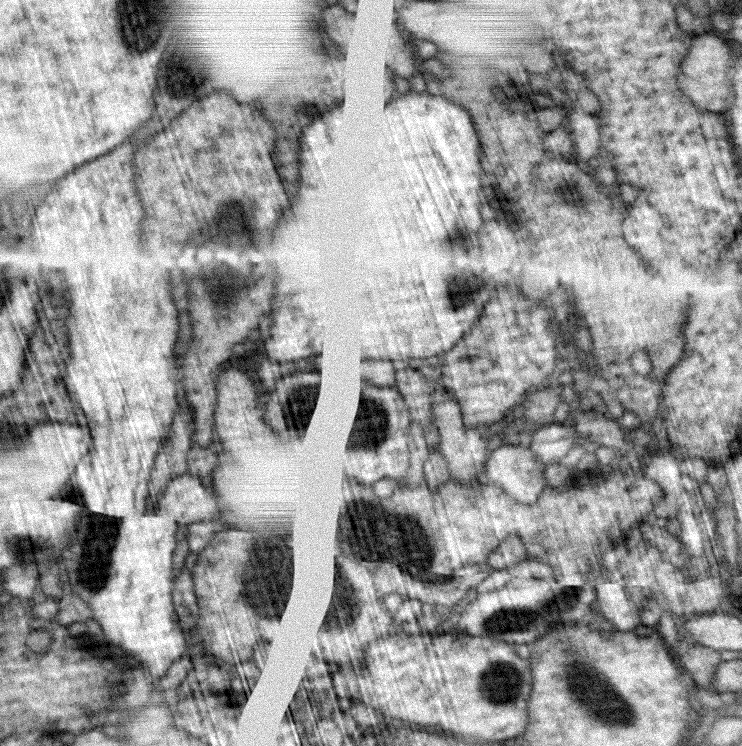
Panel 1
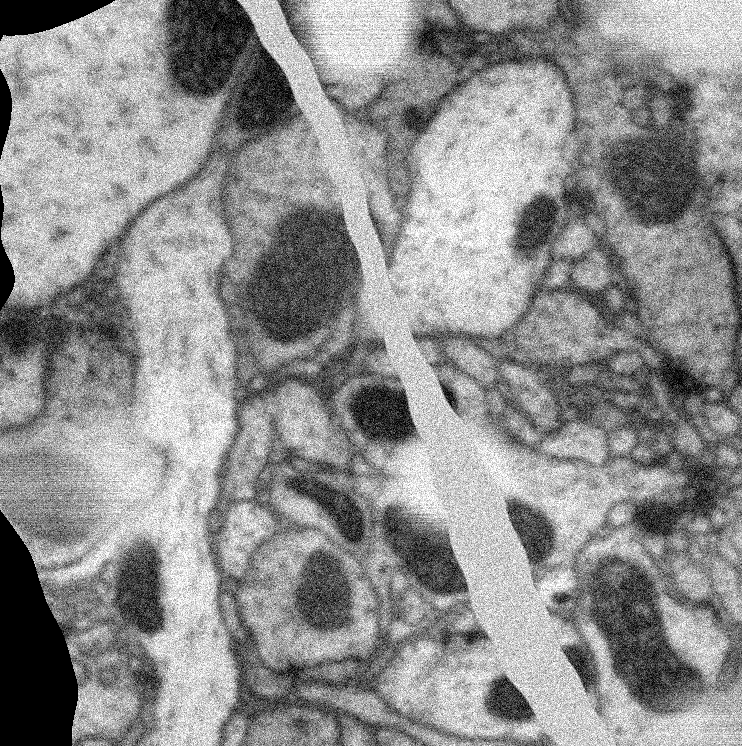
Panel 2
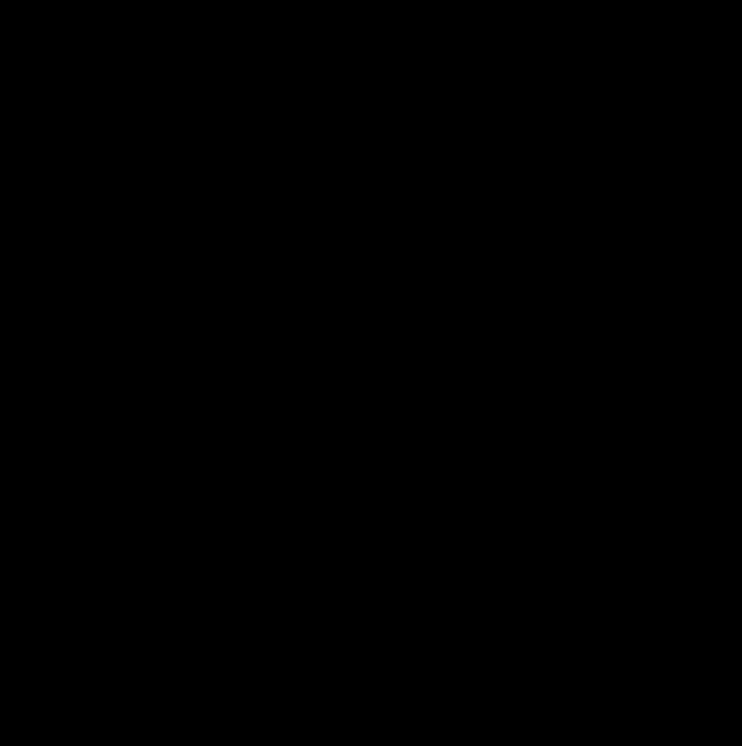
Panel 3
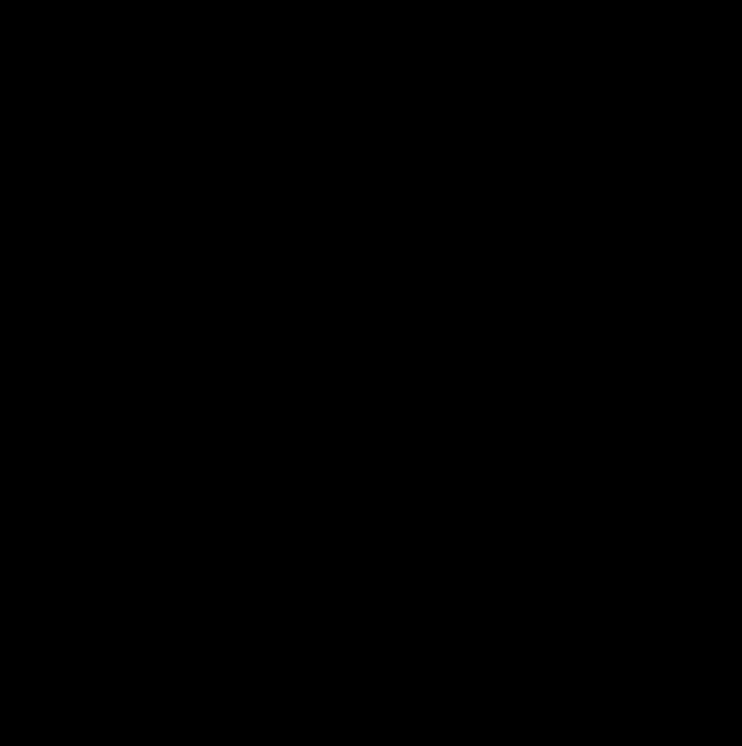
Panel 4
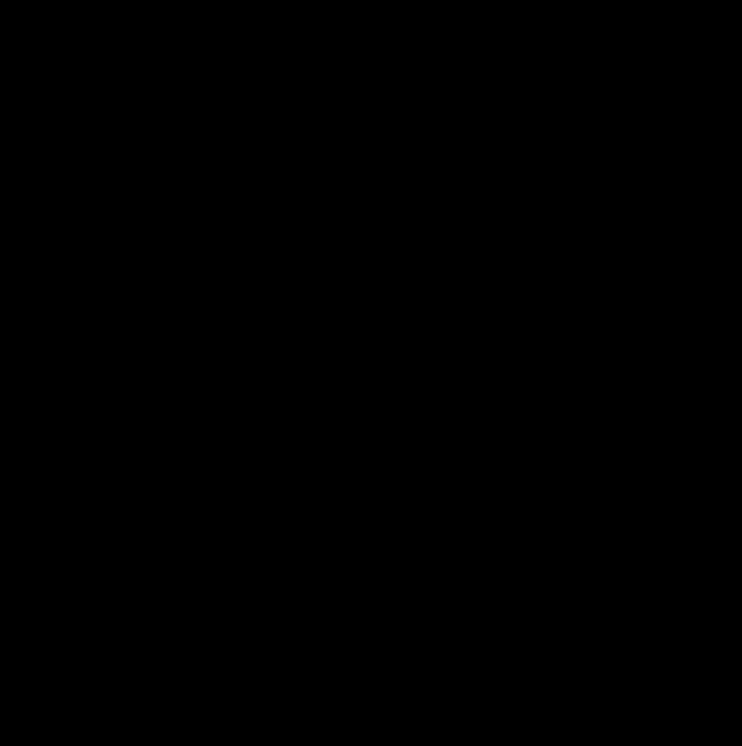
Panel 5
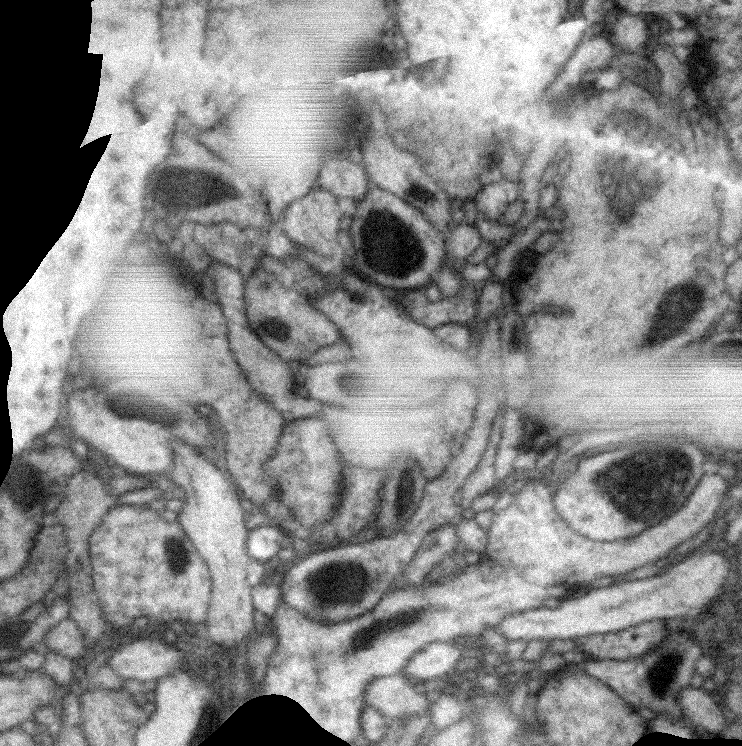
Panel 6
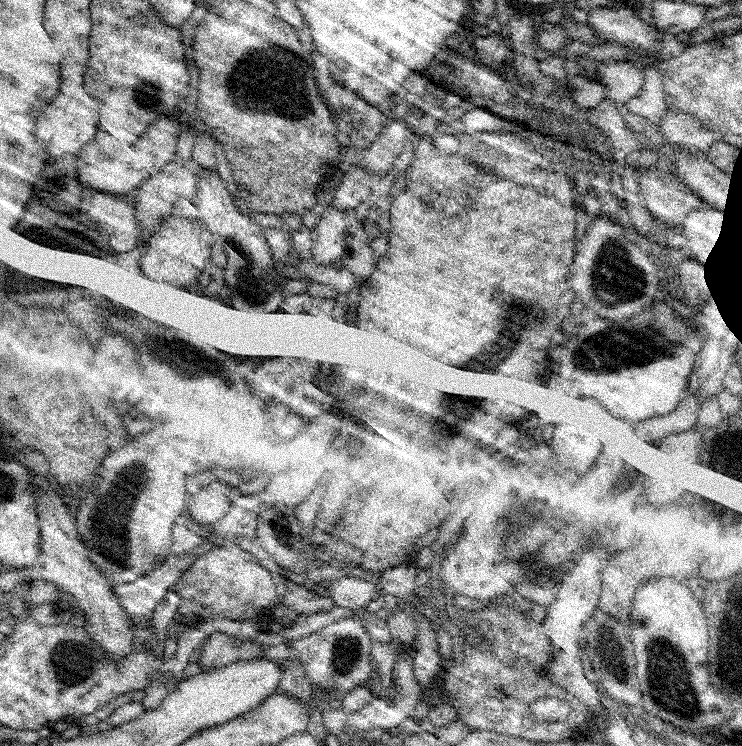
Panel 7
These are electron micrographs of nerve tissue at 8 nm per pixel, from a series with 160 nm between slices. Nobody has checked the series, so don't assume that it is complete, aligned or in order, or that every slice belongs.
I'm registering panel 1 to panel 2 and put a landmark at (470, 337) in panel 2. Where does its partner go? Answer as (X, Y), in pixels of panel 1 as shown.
(406, 340)

